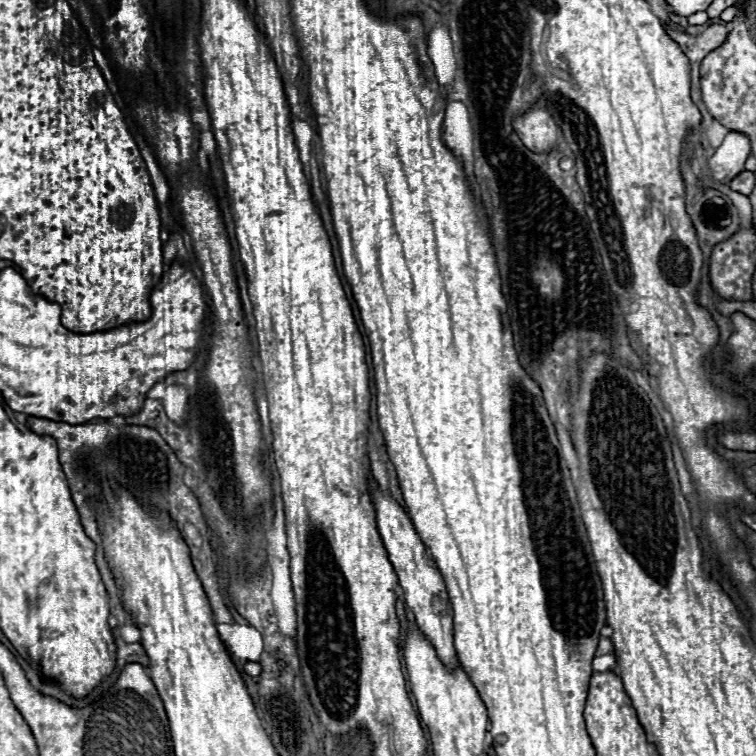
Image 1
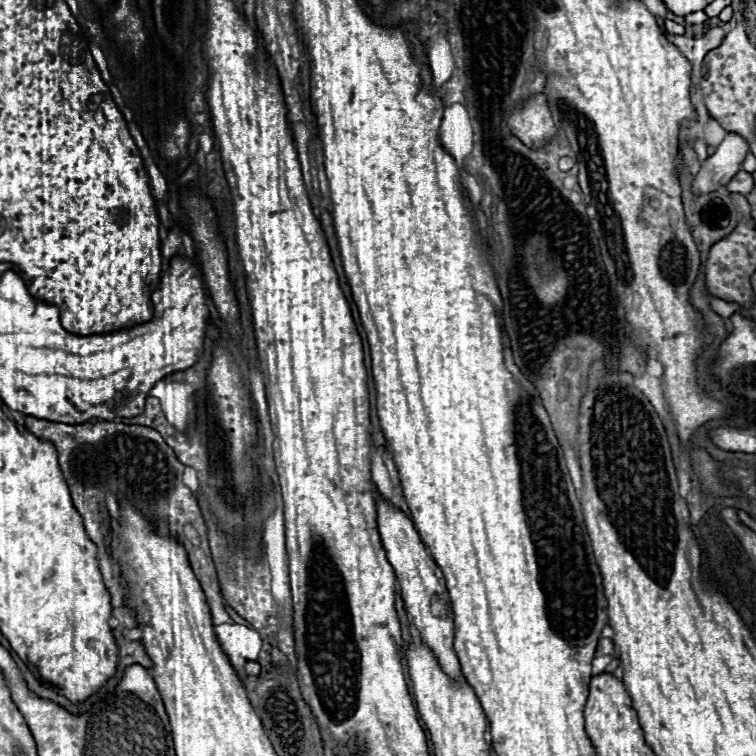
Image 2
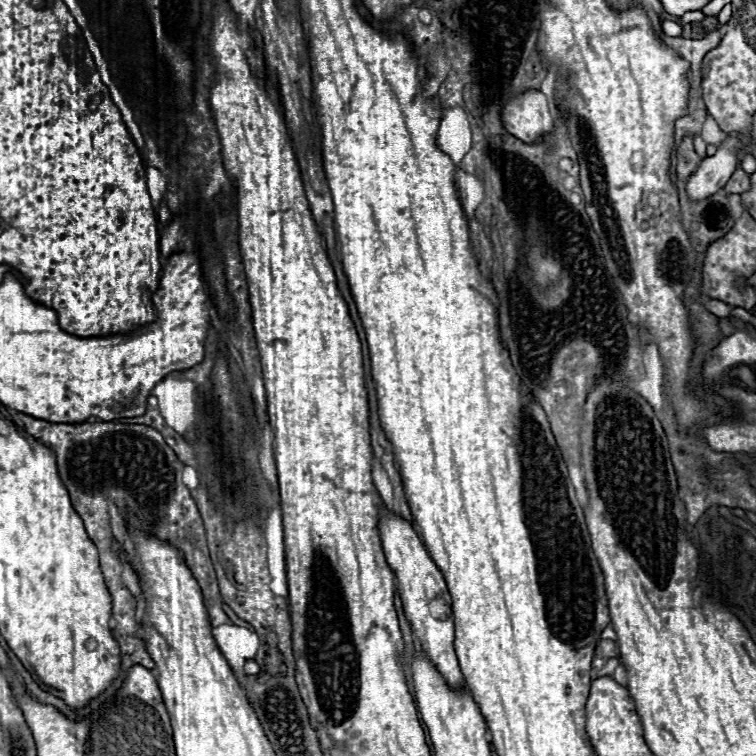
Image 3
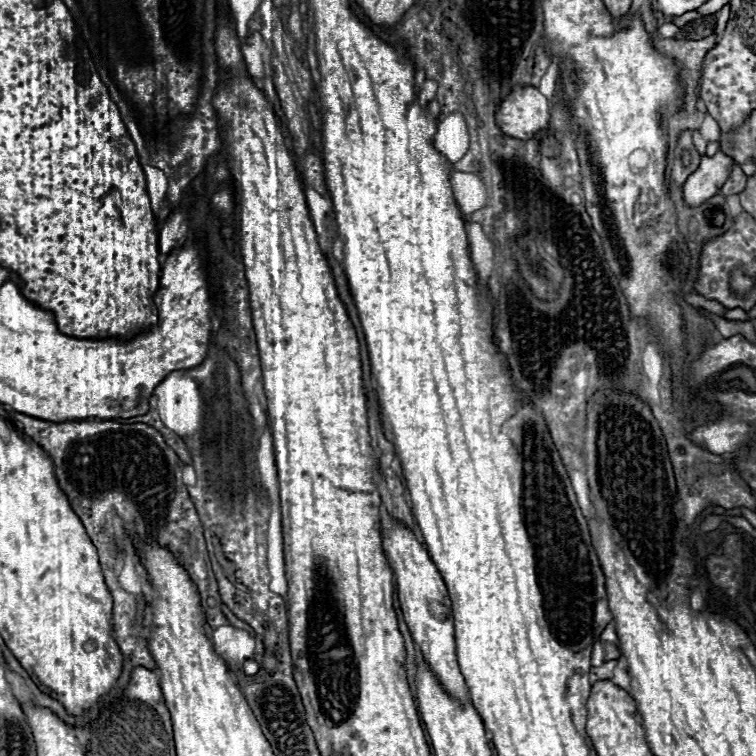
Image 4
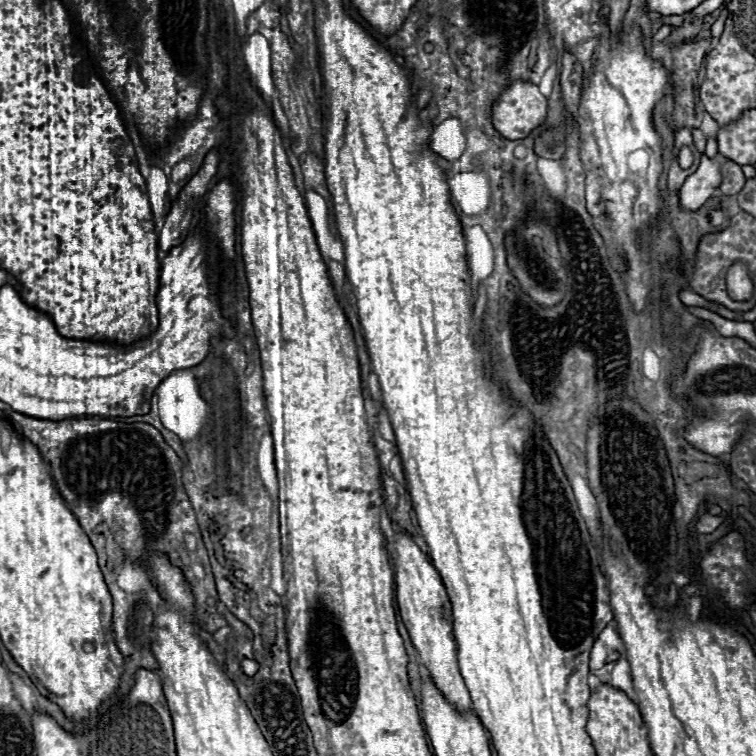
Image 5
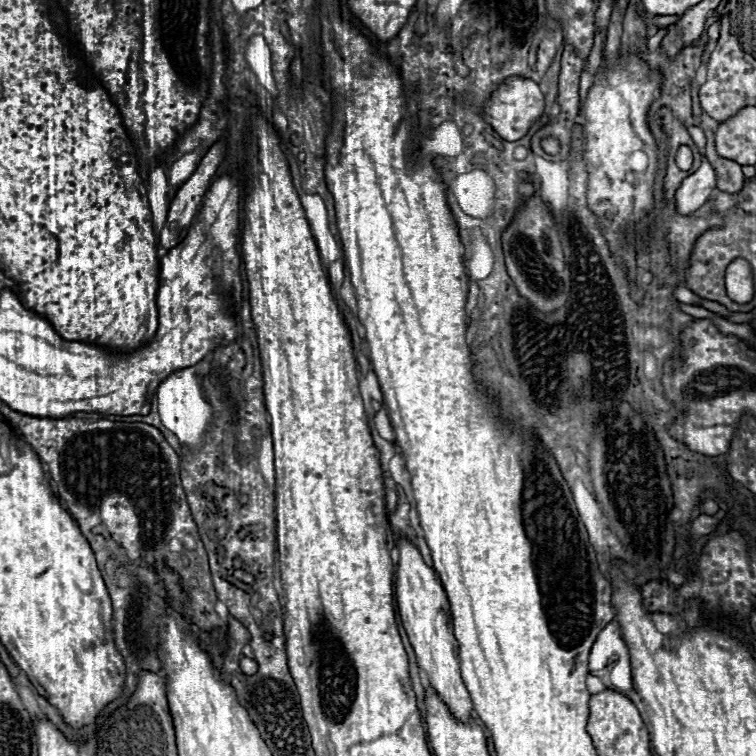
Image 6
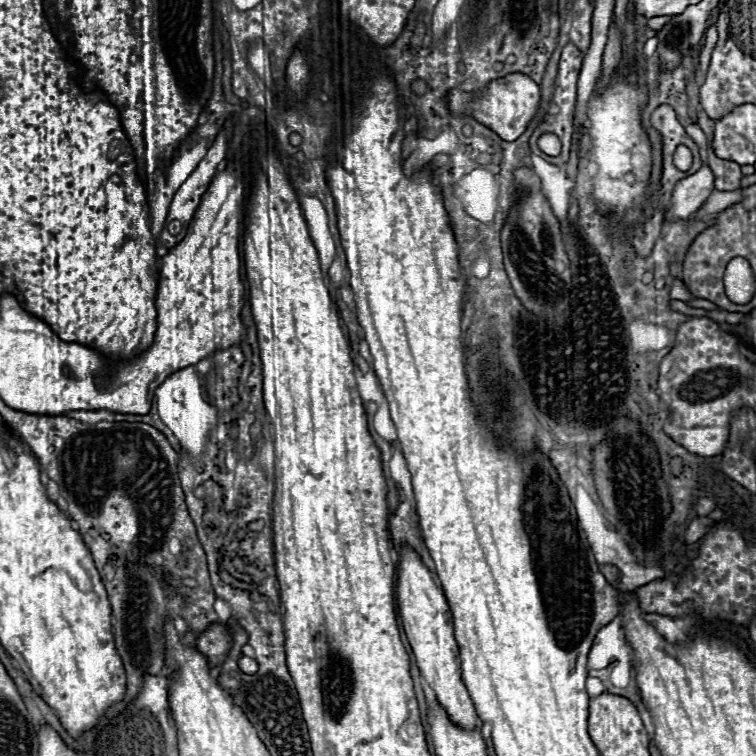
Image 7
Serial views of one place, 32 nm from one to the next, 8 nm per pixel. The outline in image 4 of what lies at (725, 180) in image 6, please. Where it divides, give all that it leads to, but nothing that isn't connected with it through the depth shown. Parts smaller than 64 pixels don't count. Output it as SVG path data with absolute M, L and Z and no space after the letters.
M734 166L732 168L732 174L728 176L726 184L720 188L722 194L730 196L730 194L740 194L744 188L746 188L746 182L748 182L748 176L742 172L740 166Z

